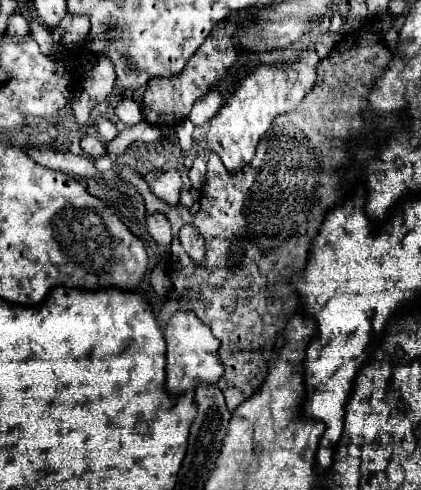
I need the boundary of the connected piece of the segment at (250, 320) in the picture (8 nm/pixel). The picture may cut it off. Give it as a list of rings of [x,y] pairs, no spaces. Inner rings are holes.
[[[363,25],[361,31],[349,33],[349,37],[341,39],[329,53],[329,57],[317,63],[317,81],[311,93],[305,95],[297,109],[275,117],[271,129],[259,141],[255,157],[249,165],[245,165],[237,173],[229,173],[217,157],[217,153],[209,155],[207,183],[203,187],[201,209],[197,215],[191,215],[189,209],[183,205],[169,207],[169,203],[161,201],[151,191],[143,193],[147,213],[163,213],[175,237],[171,245],[169,263],[173,291],[167,297],[159,313],[159,319],[161,323],[165,323],[175,311],[191,309],[201,317],[205,325],[213,329],[213,333],[221,341],[219,355],[225,365],[225,373],[219,379],[223,381],[221,391],[225,393],[227,407],[231,411],[235,411],[235,407],[239,407],[247,397],[251,397],[255,389],[263,383],[267,375],[267,363],[273,357],[275,339],[285,329],[285,319],[289,319],[289,315],[299,305],[299,293],[291,287],[291,279],[295,273],[301,273],[305,269],[311,239],[315,237],[315,233],[319,233],[319,225],[325,219],[325,211],[343,199],[341,177],[335,173],[335,169],[347,169],[353,163],[347,155],[347,143],[349,139],[367,133],[367,125],[363,121],[369,105],[367,95],[375,79],[383,73],[381,69],[385,69],[391,61],[391,57],[391,51],[385,47],[383,37],[375,31],[373,25]],[[181,223],[191,223],[205,239],[207,253],[201,265],[193,263],[179,243],[177,231],[181,229]],[[281,287],[289,287],[289,295],[283,295]]]

